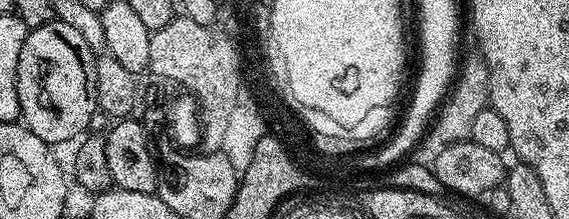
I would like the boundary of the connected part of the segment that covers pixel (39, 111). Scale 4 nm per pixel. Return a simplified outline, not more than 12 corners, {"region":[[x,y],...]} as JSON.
{"region":[[31,29],[16,71],[24,127],[75,141],[98,112],[87,38]]}

